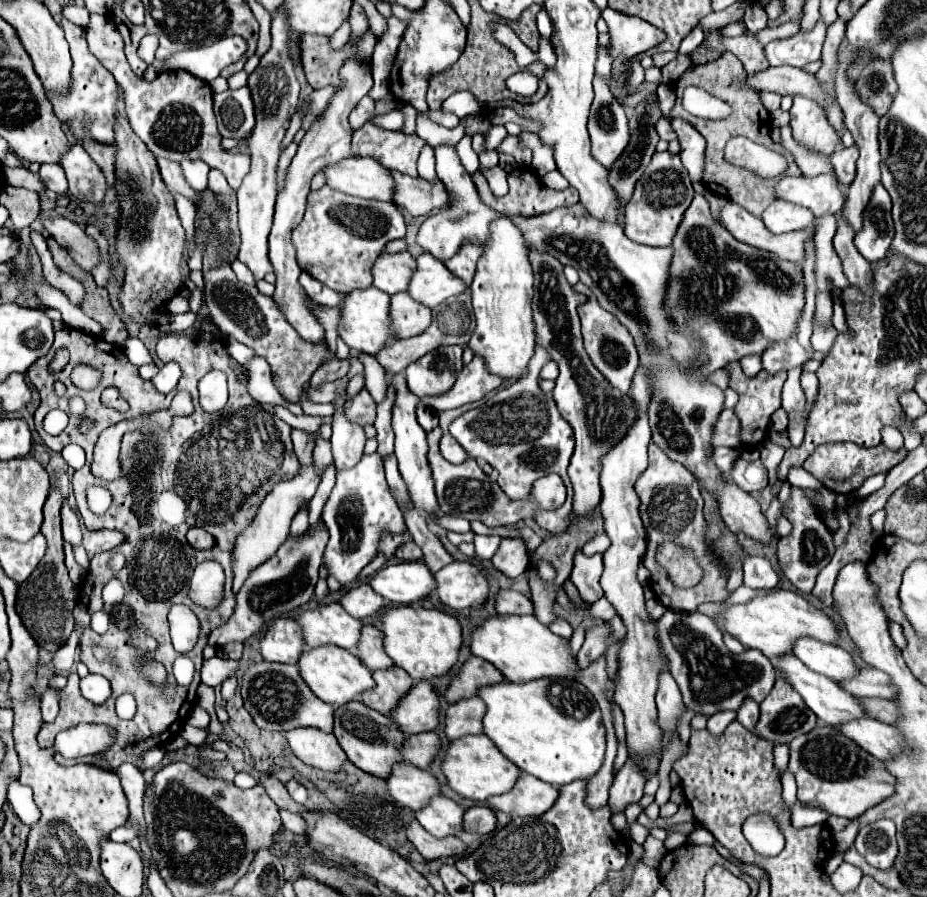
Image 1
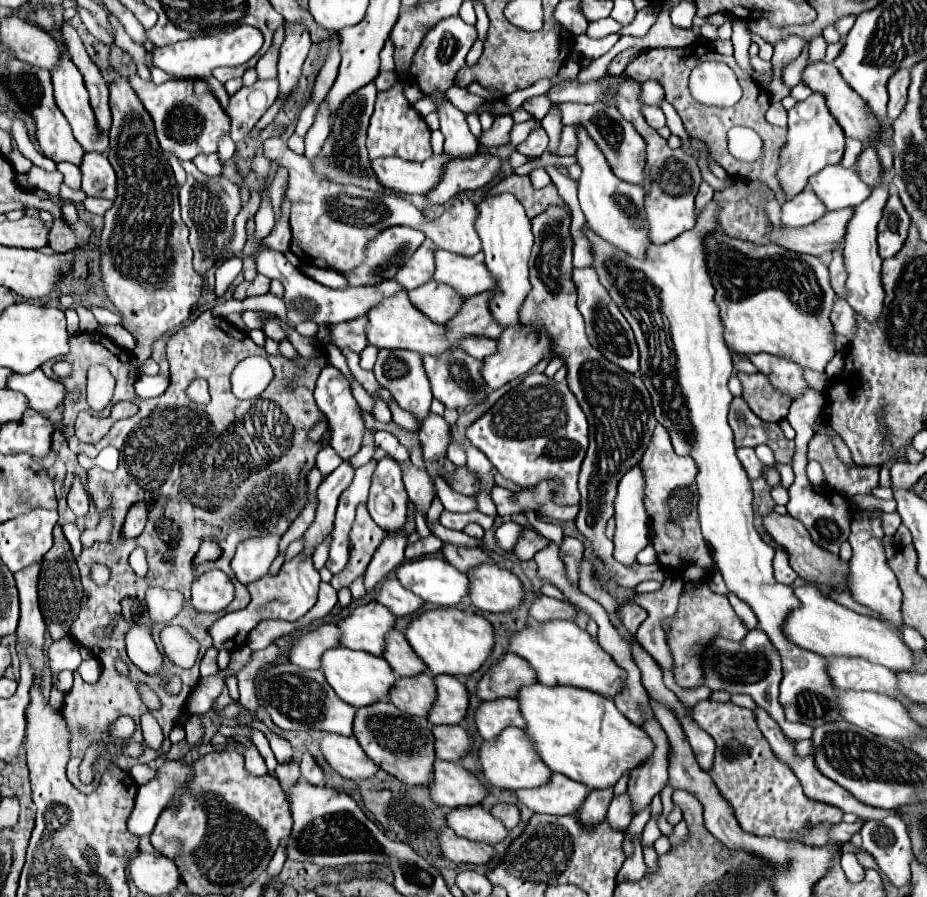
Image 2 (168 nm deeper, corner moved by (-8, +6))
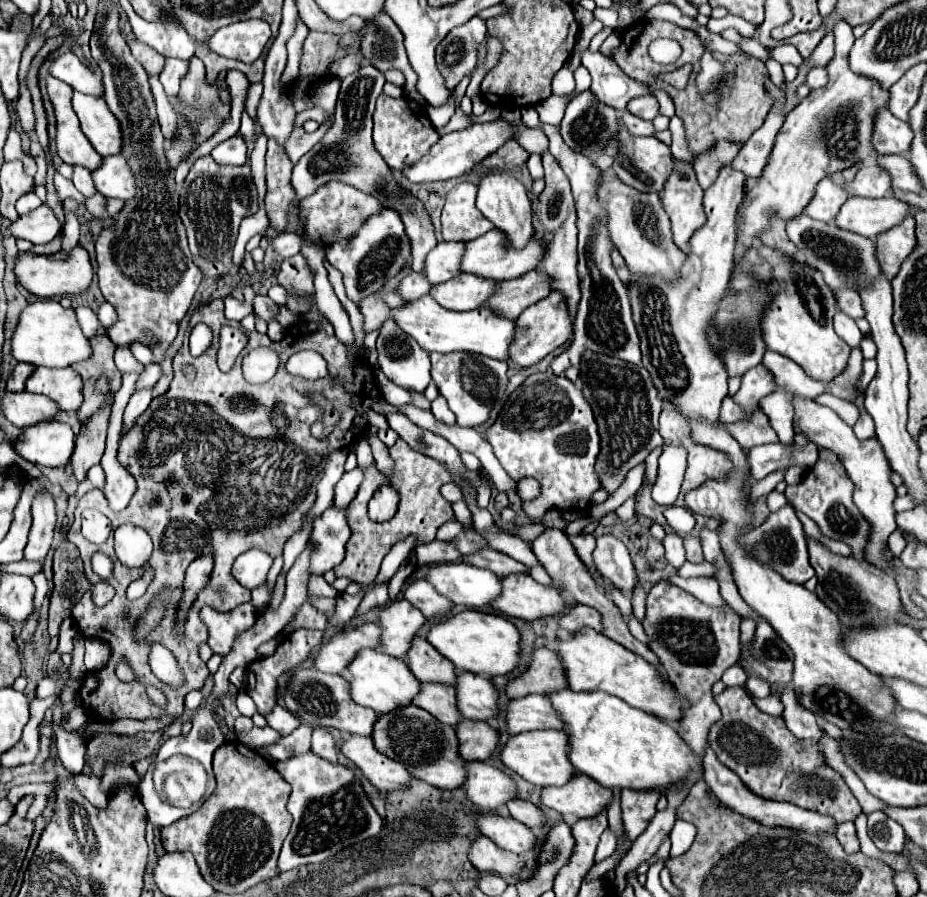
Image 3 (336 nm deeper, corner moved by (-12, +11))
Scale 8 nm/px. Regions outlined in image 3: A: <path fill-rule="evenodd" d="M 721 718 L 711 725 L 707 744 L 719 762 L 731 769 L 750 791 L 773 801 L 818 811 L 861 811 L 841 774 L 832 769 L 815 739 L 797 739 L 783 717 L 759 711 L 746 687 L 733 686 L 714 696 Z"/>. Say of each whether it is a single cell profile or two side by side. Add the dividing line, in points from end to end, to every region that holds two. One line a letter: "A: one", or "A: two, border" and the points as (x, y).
A: one

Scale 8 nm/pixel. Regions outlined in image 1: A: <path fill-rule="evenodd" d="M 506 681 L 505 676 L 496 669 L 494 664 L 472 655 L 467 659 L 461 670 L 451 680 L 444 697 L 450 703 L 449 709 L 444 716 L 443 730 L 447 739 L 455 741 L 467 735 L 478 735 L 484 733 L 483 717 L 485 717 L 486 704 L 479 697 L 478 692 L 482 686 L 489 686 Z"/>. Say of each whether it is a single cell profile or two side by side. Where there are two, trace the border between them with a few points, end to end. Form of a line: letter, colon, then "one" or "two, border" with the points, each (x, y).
A: two, border (477, 695), (463, 699), (450, 704)

